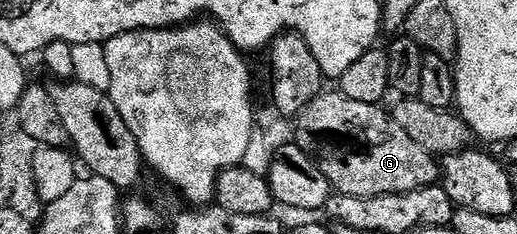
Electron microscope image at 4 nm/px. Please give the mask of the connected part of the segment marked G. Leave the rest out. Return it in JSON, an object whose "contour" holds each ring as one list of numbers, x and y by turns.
{"contour":[[324,91,307,104,294,122,294,144,312,155,318,154,319,141,323,144,331,160,334,188,340,194,397,195,440,184,441,165,435,154,413,143,405,130,397,127,394,116,385,110,369,103,356,103,338,91]]}

